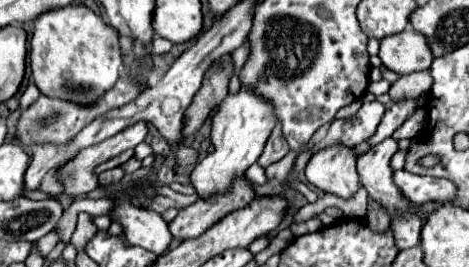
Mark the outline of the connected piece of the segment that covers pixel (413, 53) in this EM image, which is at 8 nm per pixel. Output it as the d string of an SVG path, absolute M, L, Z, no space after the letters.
M411 27L405 29L405 33L381 41L379 57L387 69L399 75L429 69L433 63L433 55L429 53L429 43L421 33L417 33Z

